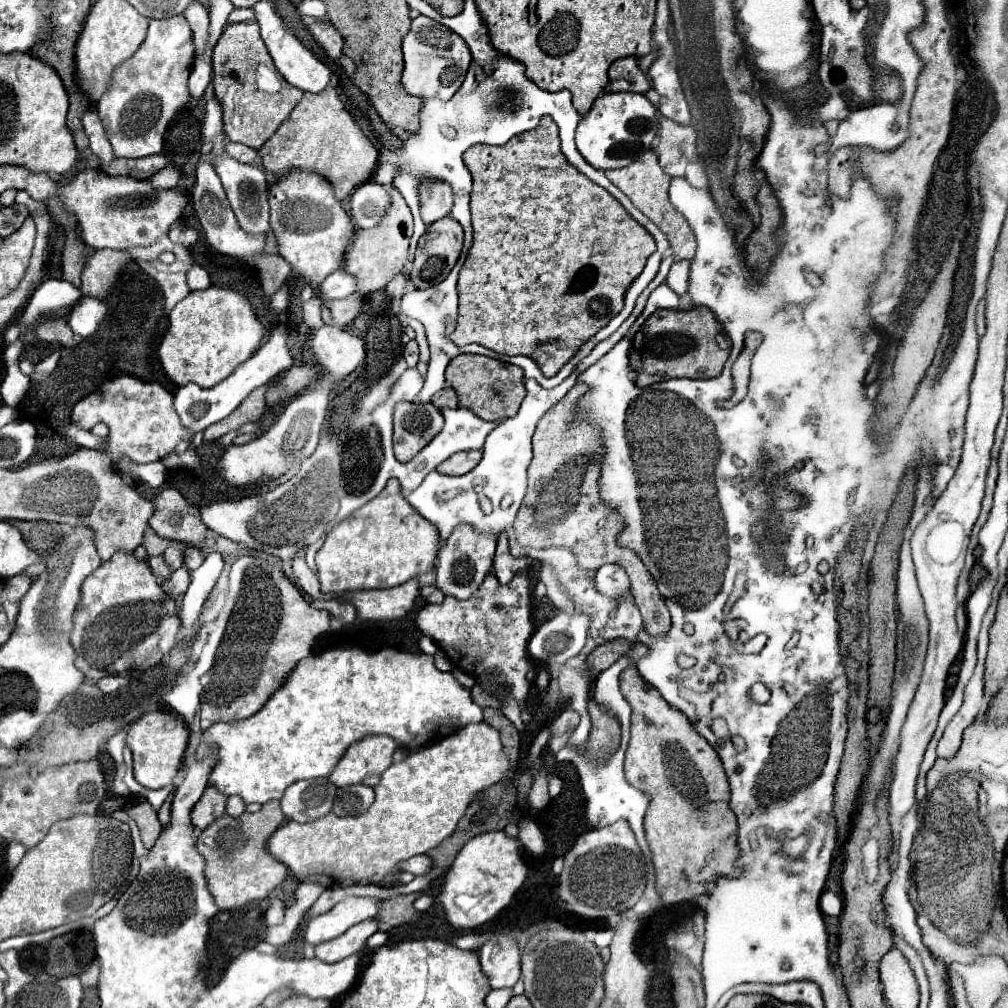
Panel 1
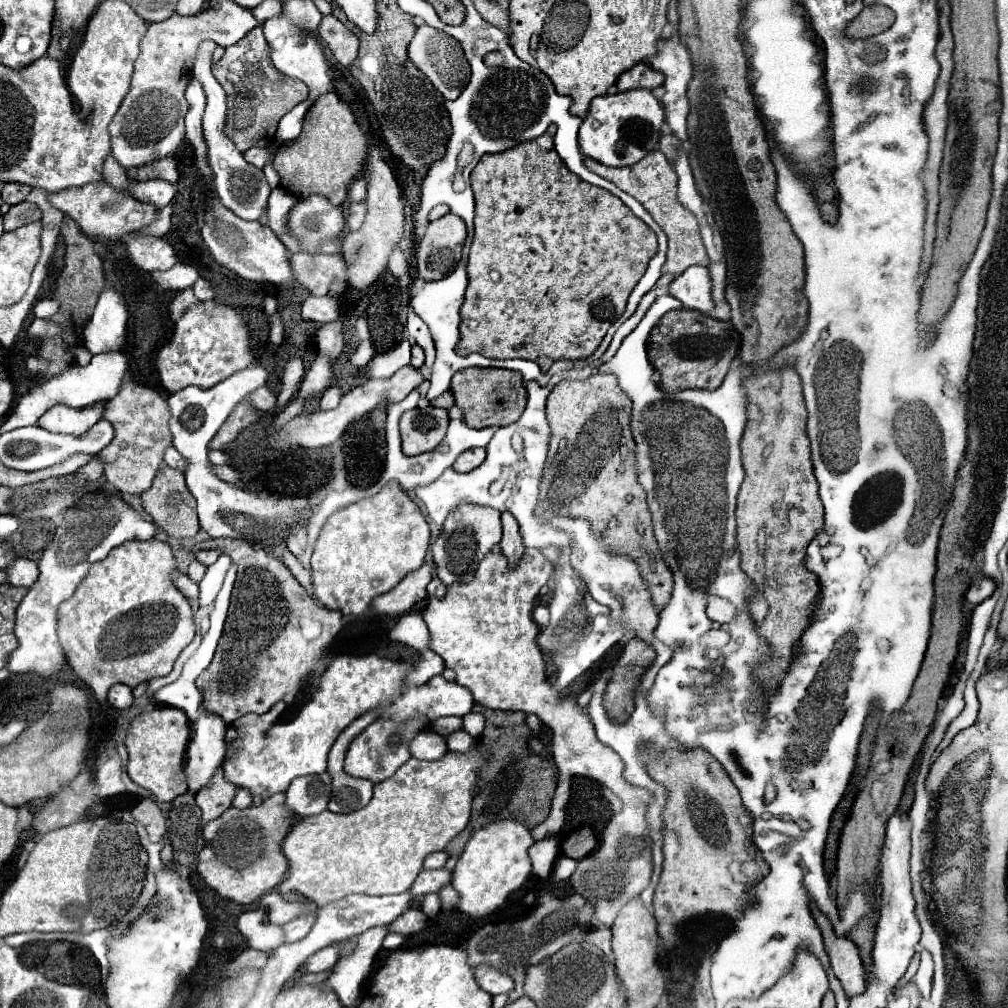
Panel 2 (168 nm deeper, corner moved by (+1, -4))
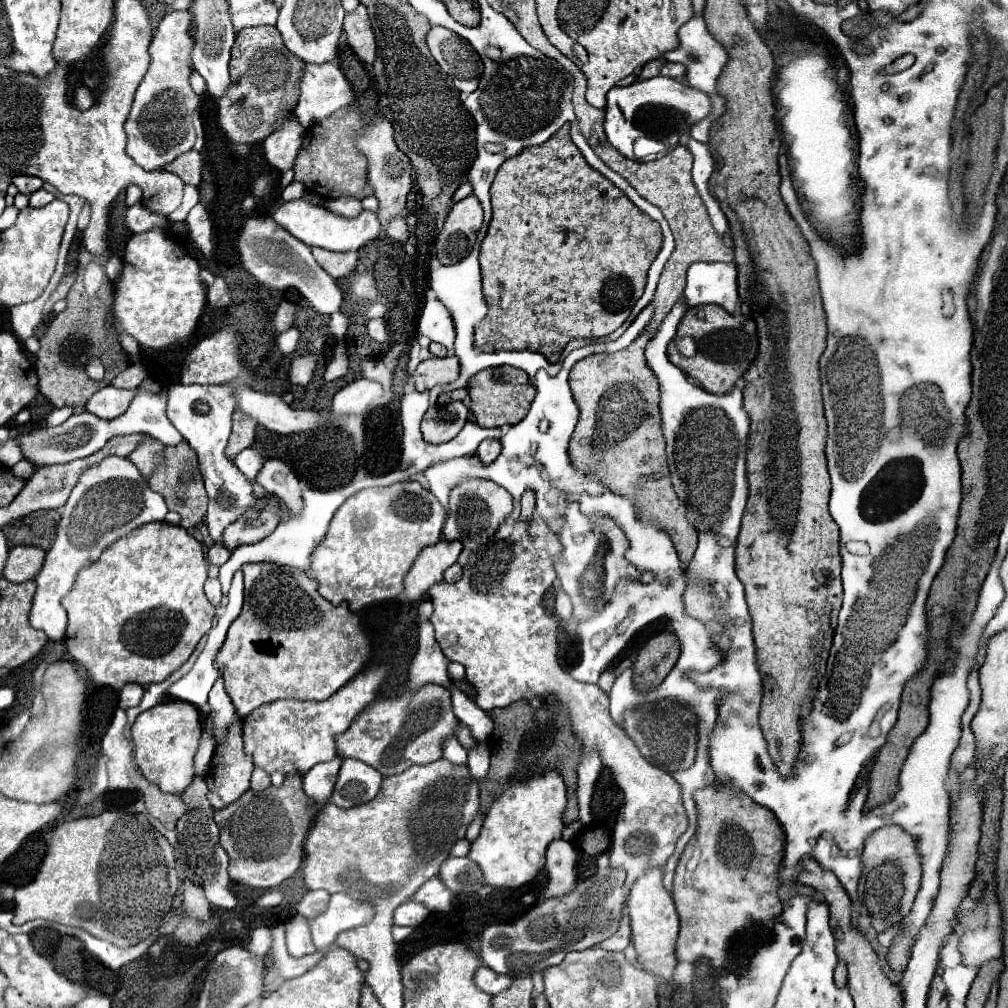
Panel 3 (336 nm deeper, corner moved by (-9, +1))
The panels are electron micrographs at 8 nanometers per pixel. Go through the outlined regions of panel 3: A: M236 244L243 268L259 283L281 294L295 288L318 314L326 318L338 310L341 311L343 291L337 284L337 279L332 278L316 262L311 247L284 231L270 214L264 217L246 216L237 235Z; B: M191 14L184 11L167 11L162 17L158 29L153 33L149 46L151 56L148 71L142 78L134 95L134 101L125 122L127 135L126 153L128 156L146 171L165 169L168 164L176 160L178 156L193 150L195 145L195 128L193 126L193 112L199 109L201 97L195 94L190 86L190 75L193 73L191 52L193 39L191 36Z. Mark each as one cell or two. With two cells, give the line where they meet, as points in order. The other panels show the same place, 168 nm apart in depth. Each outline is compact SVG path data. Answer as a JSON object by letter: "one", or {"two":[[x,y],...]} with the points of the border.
{"A":"one","B":"one"}

